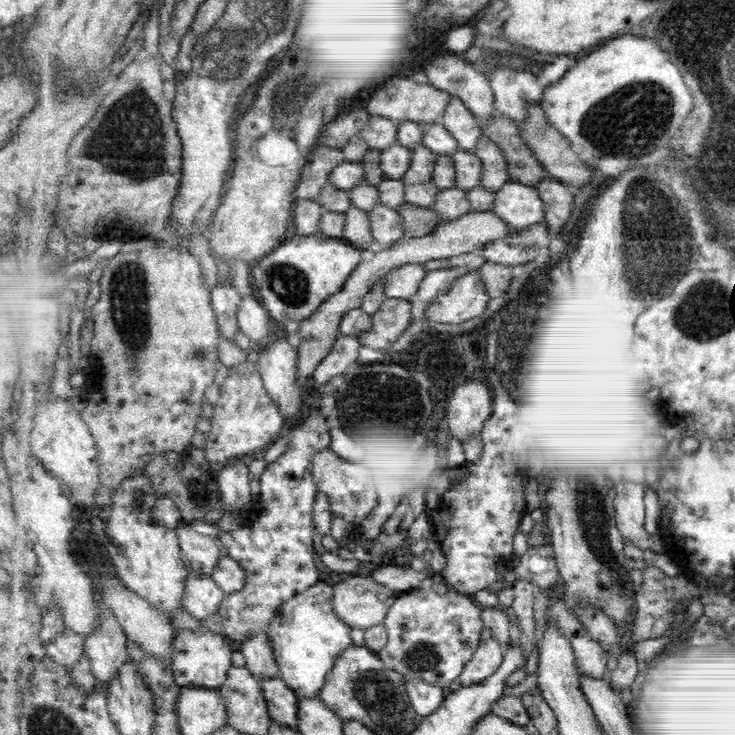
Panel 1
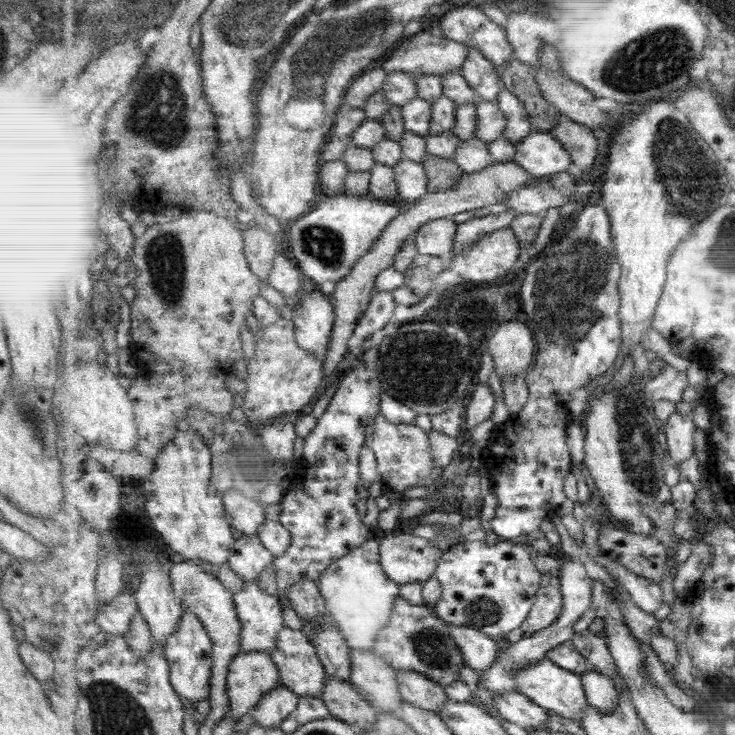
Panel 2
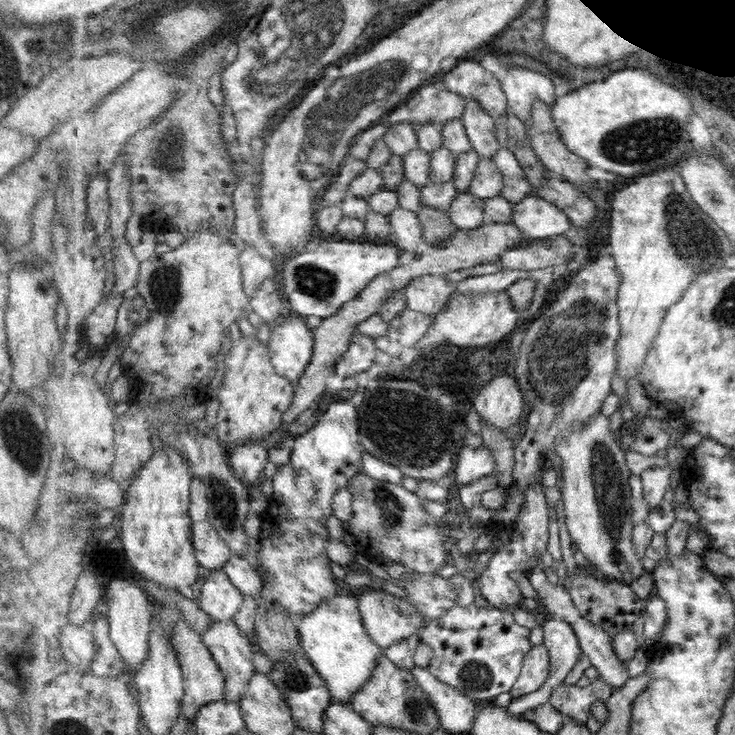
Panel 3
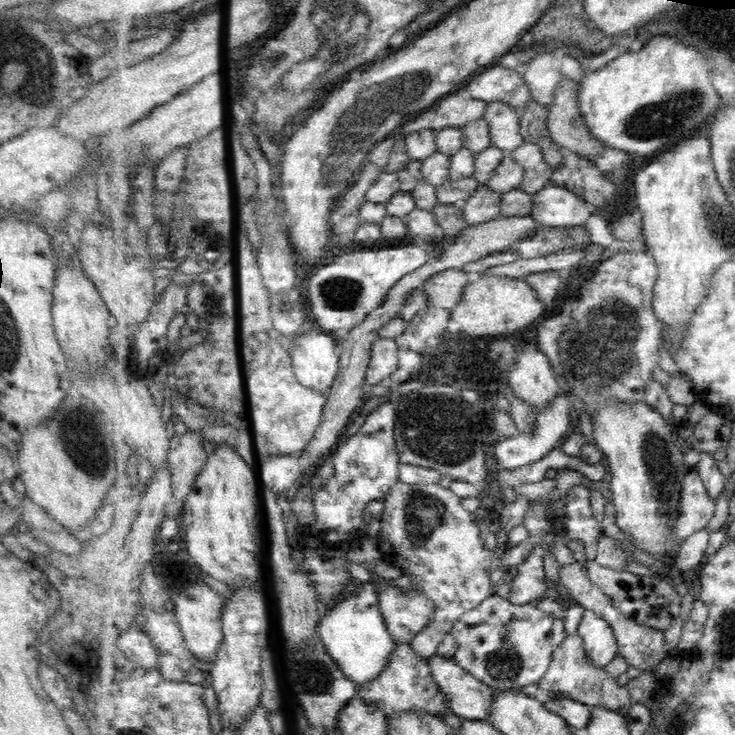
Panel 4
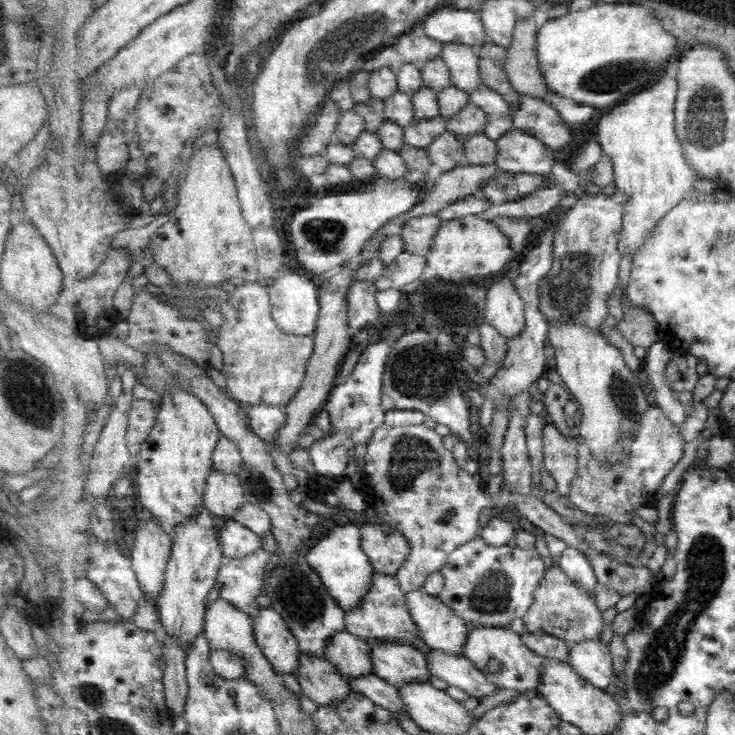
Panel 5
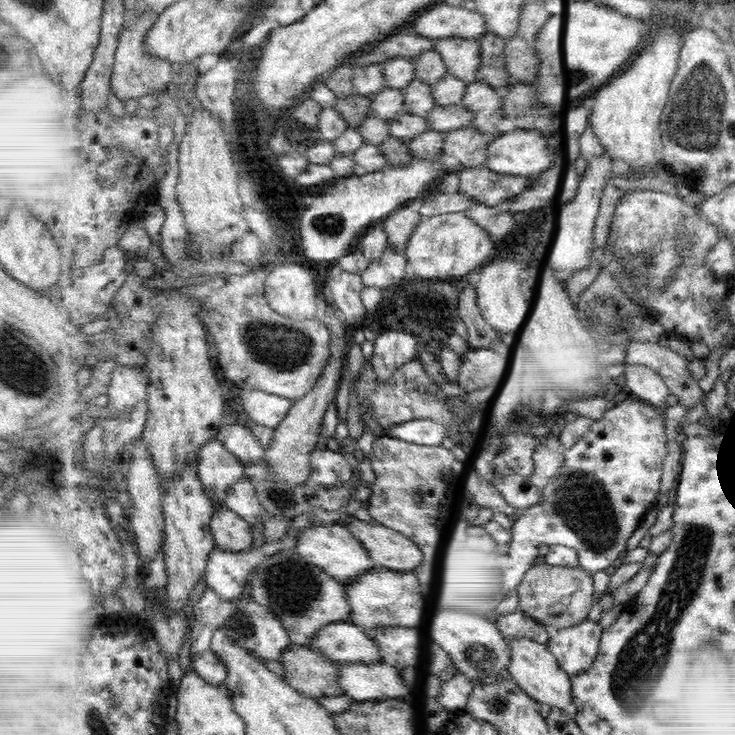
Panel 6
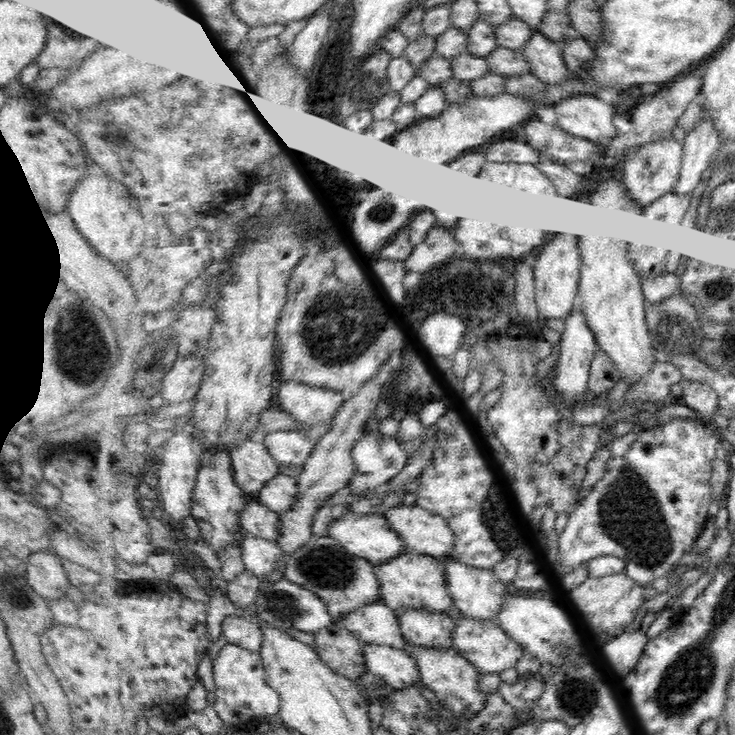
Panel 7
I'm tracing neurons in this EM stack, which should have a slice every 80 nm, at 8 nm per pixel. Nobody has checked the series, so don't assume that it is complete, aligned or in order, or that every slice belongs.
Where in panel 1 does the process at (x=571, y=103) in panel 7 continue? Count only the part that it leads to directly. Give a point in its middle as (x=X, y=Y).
(x=521, y=207)

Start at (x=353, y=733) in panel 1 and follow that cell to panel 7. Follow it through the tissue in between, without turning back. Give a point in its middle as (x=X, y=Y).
(x=426, y=628)

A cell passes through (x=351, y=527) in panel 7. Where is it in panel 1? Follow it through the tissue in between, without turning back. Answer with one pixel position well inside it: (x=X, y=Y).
(x=309, y=637)

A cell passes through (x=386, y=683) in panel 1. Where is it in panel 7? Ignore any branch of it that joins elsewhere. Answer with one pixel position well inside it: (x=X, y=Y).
(x=415, y=581)

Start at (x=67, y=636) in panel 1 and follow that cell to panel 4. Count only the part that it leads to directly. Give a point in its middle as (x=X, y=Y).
(x=140, y=648)

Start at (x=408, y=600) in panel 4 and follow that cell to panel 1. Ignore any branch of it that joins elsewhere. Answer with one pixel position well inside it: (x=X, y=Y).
(x=364, y=603)

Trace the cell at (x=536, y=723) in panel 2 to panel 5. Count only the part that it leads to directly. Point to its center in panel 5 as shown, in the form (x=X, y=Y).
(x=459, y=671)

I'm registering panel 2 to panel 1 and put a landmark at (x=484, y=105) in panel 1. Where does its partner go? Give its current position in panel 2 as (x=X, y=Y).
(x=508, y=57)

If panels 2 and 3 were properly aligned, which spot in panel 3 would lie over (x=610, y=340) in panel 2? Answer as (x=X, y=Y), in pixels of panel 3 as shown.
(x=597, y=400)

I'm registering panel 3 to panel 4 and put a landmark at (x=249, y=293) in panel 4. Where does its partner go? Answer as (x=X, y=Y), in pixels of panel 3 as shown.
(x=229, y=271)

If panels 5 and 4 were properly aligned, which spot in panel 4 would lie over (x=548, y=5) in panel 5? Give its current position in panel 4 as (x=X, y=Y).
(x=584, y=55)

